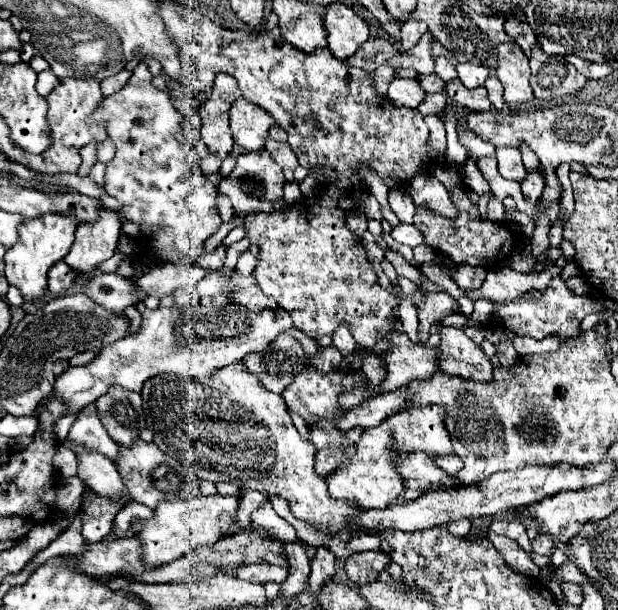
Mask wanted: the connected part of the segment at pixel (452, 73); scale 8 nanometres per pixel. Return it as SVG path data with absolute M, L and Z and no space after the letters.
M437 56L437 58L435 58L435 74L437 74L441 80L445 80L445 82L457 78L455 64L453 64L449 58L445 58L445 56Z

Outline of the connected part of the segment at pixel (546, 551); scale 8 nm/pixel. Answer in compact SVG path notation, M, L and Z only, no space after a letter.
M539 534L539 536L533 540L533 552L535 552L535 554L541 554L541 556L553 556L553 552L555 552L553 538L547 536L547 534Z

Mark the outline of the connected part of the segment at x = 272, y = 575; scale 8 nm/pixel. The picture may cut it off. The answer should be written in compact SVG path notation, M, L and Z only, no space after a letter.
M249 564L237 570L237 578L243 578L247 582L255 582L255 584L265 584L269 580L273 582L281 582L287 576L287 566L275 566L275 564Z

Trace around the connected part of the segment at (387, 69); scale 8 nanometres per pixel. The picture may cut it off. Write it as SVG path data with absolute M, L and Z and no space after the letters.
M383 64L383 66L379 66L375 72L373 72L373 80L375 80L375 88L377 88L377 92L379 94L387 94L387 86L389 86L389 82L393 80L393 76L395 76L395 68L391 66L391 64Z

